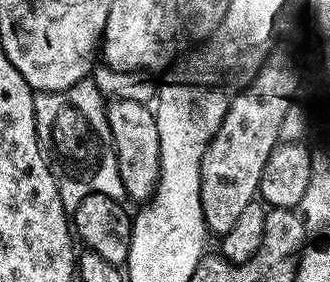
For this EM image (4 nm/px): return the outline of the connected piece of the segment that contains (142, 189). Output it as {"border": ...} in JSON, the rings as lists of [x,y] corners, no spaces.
{"border":[[[127,99],[110,101],[105,107],[105,114],[114,152],[117,154],[118,172],[125,189],[125,197],[129,200],[134,198],[137,204],[144,204],[157,191],[161,171],[157,115],[148,105],[133,103]]]}

